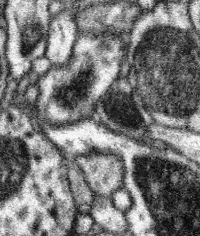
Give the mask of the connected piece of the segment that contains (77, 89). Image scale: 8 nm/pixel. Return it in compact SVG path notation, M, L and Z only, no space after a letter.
M78 33L73 55L69 57L67 65L52 65L50 70L37 80L39 93L34 106L39 118L57 126L92 116L102 95L119 78L121 62L127 49L127 43L118 33L103 33L98 37L88 33Z

